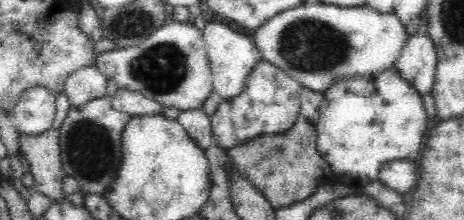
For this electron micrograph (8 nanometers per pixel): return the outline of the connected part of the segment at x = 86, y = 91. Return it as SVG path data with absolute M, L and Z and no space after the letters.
M94 63L70 72L63 84L70 107L78 107L87 100L106 96L106 81L106 76Z

